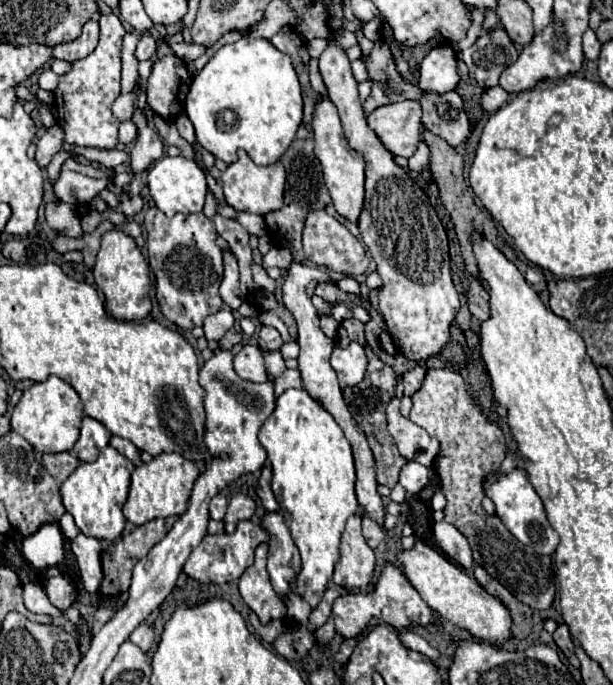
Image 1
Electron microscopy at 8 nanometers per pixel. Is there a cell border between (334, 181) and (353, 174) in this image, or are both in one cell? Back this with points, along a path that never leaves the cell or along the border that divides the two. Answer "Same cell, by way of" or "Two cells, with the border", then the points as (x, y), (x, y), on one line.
Same cell, by way of (343, 179)

